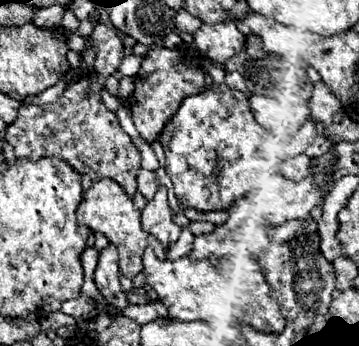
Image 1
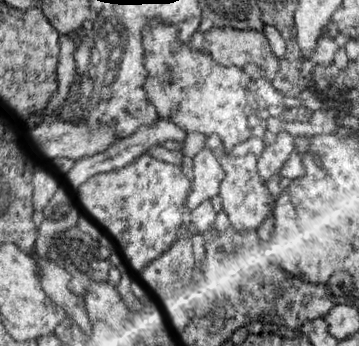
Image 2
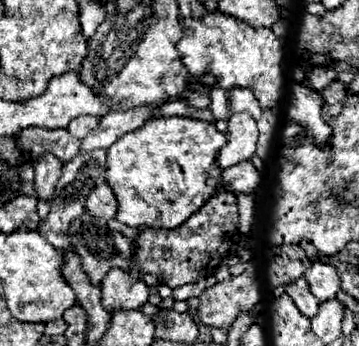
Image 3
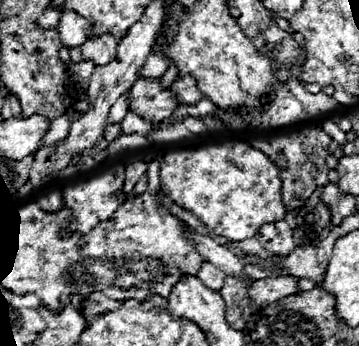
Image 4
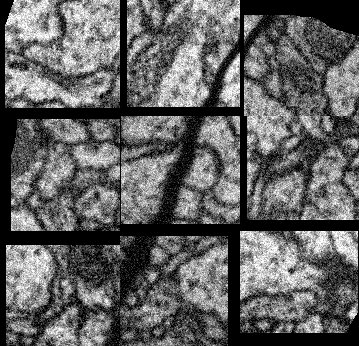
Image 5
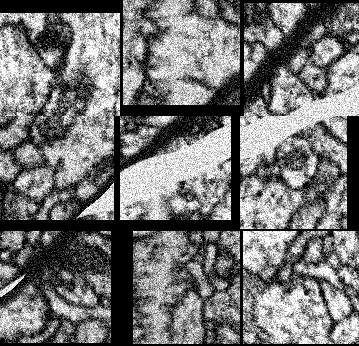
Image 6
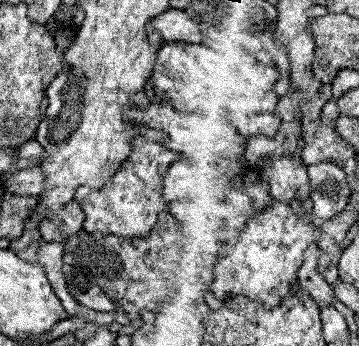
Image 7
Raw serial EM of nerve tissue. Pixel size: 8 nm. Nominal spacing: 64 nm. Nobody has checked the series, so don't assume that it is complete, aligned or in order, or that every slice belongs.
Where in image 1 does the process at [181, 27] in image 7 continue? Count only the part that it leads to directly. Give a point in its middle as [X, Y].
[168, 342]

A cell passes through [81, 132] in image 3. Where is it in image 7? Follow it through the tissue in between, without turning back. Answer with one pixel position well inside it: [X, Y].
[30, 156]

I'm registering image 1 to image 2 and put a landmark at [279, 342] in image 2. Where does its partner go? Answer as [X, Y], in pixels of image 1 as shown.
[33, 86]

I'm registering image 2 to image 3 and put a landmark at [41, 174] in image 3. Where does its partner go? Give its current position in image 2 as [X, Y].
[37, 189]

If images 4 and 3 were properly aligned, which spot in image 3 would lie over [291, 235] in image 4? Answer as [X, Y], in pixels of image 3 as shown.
[96, 217]

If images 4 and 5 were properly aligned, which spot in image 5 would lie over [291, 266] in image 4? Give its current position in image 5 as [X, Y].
[67, 197]

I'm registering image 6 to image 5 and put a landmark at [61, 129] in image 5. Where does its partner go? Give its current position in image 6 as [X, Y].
[7, 168]

